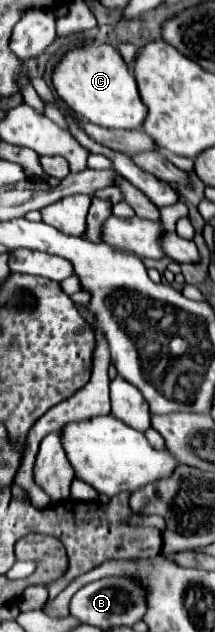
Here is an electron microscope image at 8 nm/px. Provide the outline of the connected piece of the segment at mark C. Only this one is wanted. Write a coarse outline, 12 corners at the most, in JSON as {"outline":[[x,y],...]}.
{"outline":[[107,43],[67,51],[53,89],[79,117],[139,129],[137,81]]}

